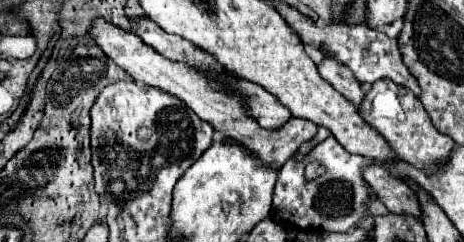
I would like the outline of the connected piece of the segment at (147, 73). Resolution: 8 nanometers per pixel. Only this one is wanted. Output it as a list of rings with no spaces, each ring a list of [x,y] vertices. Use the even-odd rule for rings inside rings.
[[[102,17],[96,19],[92,23],[92,31],[90,35],[94,37],[94,41],[98,43],[98,47],[118,65],[122,67],[128,75],[132,75],[134,81],[156,87],[156,89],[164,89],[164,93],[172,93],[174,97],[180,97],[180,101],[184,101],[184,105],[188,105],[202,121],[208,121],[214,131],[222,131],[226,137],[234,139],[236,143],[244,145],[246,149],[252,149],[252,153],[258,155],[258,159],[272,167],[272,169],[280,169],[284,165],[284,161],[288,161],[296,149],[304,143],[310,141],[316,135],[316,125],[312,121],[306,119],[290,119],[286,125],[282,125],[276,131],[266,131],[262,129],[244,109],[244,101],[238,95],[232,93],[224,93],[224,91],[216,91],[214,85],[210,81],[204,81],[204,77],[200,77],[198,71],[190,69],[188,65],[178,65],[174,61],[168,61],[166,57],[162,57],[160,53],[156,53],[152,47],[144,45],[144,41],[140,41],[138,35],[130,33],[130,31],[122,31],[116,25],[110,25],[108,21],[104,21]]]

